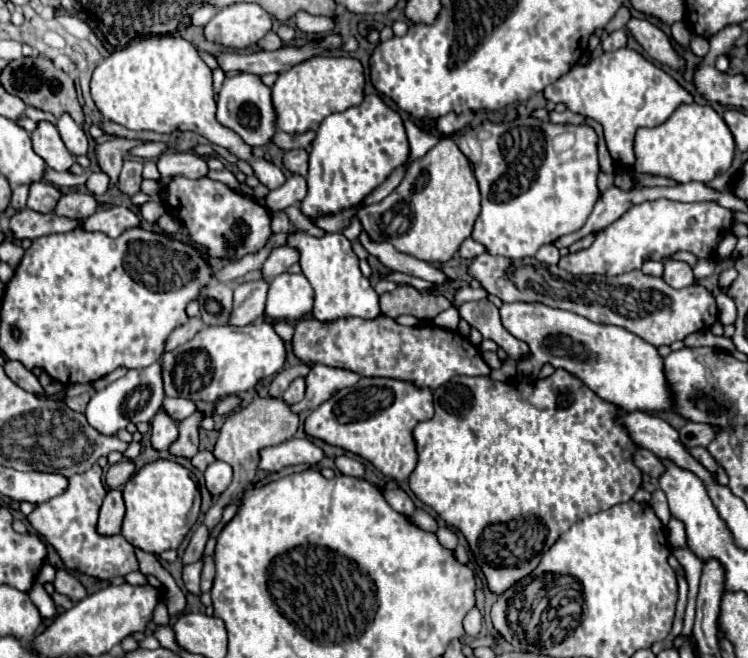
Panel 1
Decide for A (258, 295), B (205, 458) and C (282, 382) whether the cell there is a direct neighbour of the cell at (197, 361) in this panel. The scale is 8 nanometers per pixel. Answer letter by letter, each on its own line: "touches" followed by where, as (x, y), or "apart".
A: touches (244, 325)
B: apart
C: touches (276, 373)

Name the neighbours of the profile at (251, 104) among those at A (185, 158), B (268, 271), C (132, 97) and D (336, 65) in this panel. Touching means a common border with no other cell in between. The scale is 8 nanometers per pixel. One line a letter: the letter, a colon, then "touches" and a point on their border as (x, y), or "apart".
A: apart
B: apart
C: touches (229, 127)
D: touches (273, 109)

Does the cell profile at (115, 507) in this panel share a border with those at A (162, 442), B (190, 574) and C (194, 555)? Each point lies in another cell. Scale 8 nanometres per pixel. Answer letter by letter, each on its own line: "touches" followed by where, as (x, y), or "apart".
A: apart
B: apart
C: apart

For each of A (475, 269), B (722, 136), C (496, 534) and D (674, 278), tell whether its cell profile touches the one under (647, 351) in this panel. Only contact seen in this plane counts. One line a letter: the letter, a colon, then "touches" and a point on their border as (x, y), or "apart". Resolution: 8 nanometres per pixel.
A: touches (587, 319)
B: apart
C: touches (588, 387)
D: apart

